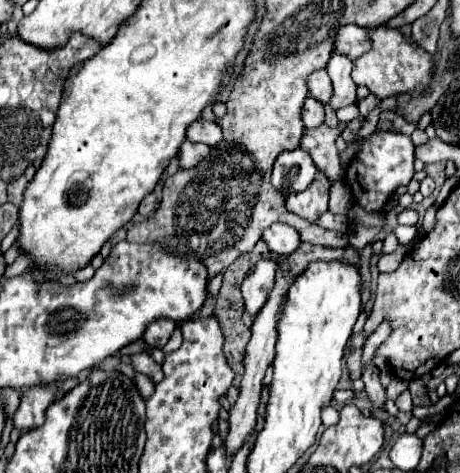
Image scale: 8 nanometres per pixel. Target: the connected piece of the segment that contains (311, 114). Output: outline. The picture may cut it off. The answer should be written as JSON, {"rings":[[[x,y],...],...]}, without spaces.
{"rings":[[[308,97],[302,107],[302,123],[306,129],[320,127],[324,123],[324,105],[314,101],[312,97]]]}

